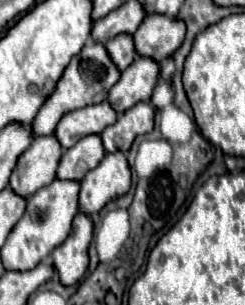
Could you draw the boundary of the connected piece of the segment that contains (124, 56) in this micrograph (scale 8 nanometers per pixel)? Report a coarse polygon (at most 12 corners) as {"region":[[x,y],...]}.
{"region":[[117,36],[105,48],[121,72],[135,60],[131,36]]}

